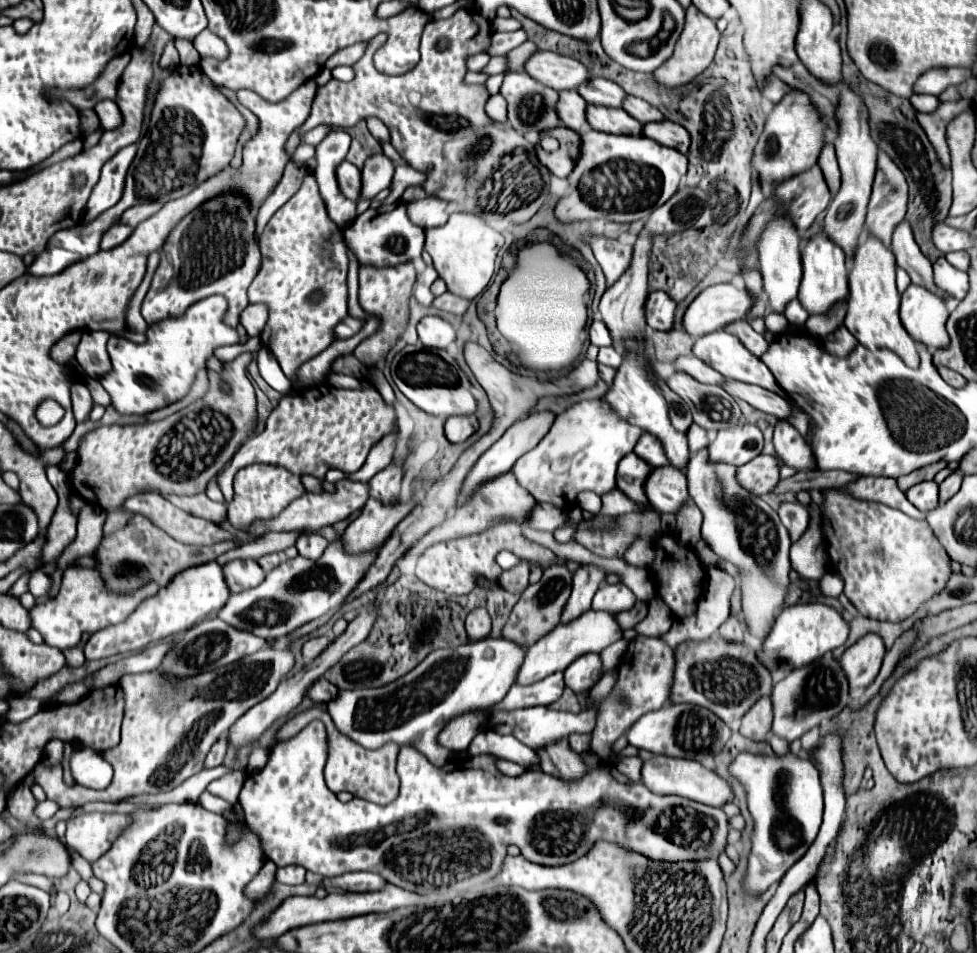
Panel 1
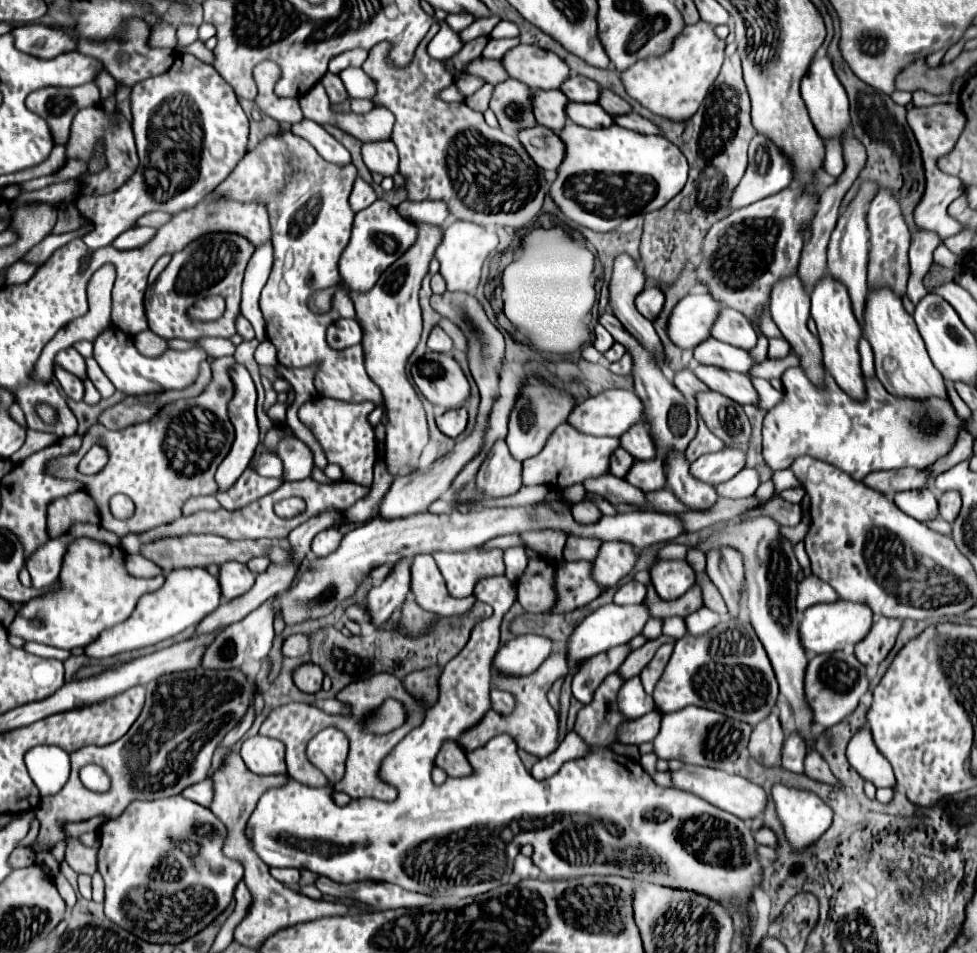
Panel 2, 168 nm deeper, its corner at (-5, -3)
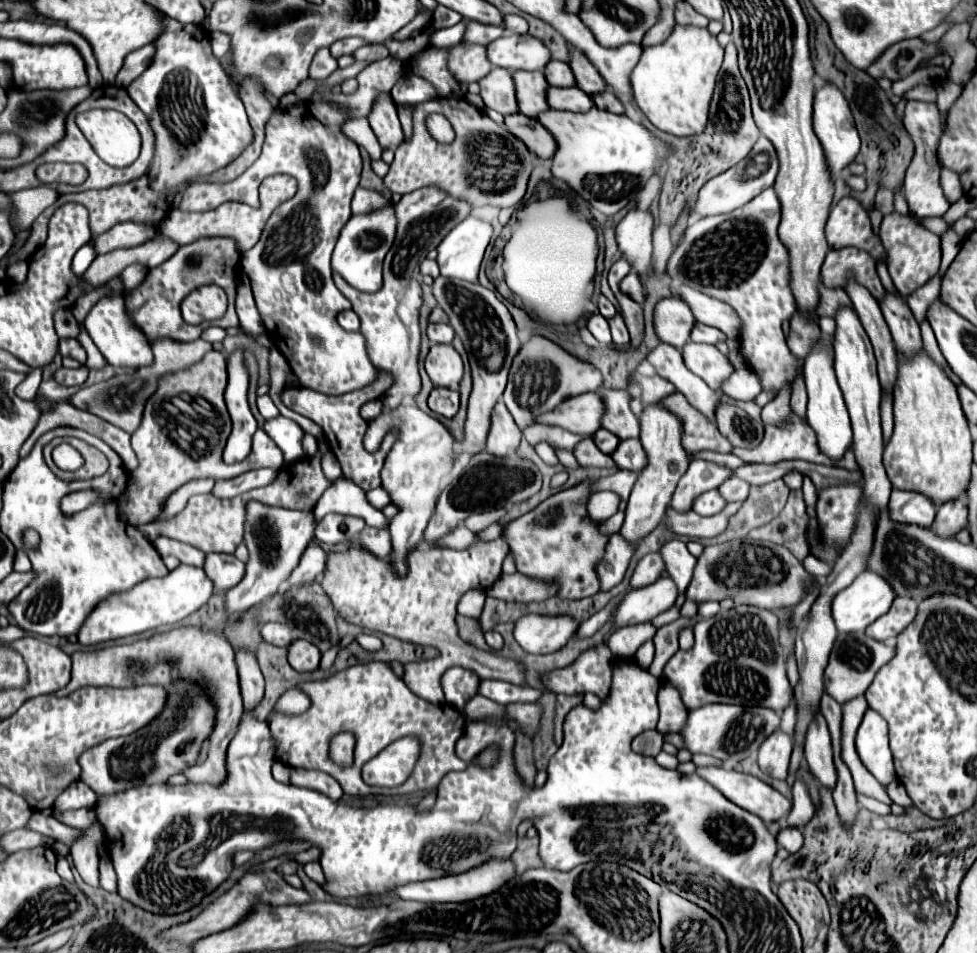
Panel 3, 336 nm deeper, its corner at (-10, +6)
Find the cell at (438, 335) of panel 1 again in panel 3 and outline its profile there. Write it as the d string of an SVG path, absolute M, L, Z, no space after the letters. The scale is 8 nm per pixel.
M429 324L427 326L427 338L431 344L451 344L455 332L449 324Z

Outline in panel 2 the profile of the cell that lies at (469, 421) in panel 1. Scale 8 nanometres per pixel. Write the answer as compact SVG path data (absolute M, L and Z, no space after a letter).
M460 407L460 409L446 411L444 415L440 415L440 417L436 419L436 425L438 425L438 429L440 429L444 435L456 439L456 437L466 429L466 425L468 425L468 413L466 413L466 409L462 409L462 407Z

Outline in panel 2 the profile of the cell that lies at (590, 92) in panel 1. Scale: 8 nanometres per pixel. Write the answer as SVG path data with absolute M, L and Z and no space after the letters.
M572 75L568 81L562 83L560 89L566 93L570 101L576 101L576 103L598 103L598 97L602 91L602 87L596 81L582 75Z

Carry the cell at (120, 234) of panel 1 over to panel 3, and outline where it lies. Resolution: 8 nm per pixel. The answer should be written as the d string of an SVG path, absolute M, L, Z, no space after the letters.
M117 224L109 232L93 236L91 240L95 244L95 254L107 254L117 248L139 246L143 242L149 242L157 234L159 234L157 230L153 230L153 228L143 230L143 226L137 226L137 224Z

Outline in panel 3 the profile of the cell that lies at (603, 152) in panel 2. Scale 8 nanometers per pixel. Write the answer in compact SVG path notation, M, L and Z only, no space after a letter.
M597 108L583 114L547 110L535 120L557 140L553 176L565 180L591 208L607 216L617 214L629 204L633 190L645 186L655 172L657 160L667 154L667 146L661 140L625 114L611 114Z

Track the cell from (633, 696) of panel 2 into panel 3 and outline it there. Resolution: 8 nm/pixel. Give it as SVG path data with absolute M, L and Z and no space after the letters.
M649 640L649 642L641 644L641 648L639 648L637 654L635 654L635 660L637 660L643 668L647 668L647 666L651 664L651 660L653 660L653 652L655 652L655 646L653 646L653 640Z

